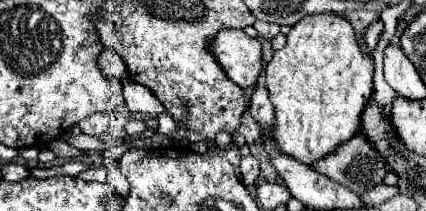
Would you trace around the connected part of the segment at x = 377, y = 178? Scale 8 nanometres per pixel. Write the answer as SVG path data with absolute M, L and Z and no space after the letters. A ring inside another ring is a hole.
M360 135L348 139L312 167L358 195L382 183L382 177L386 175L382 157L374 151L374 147L370 147L370 141Z

